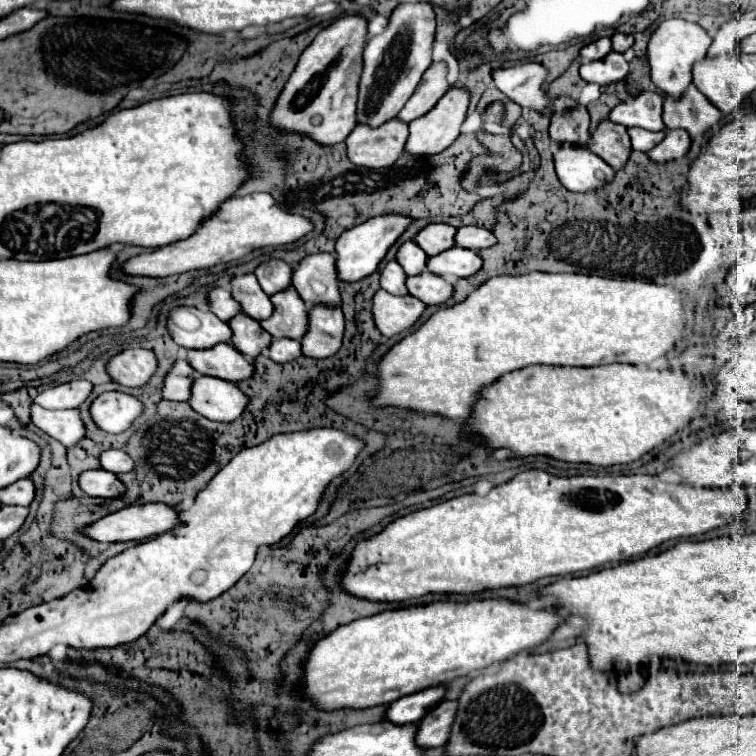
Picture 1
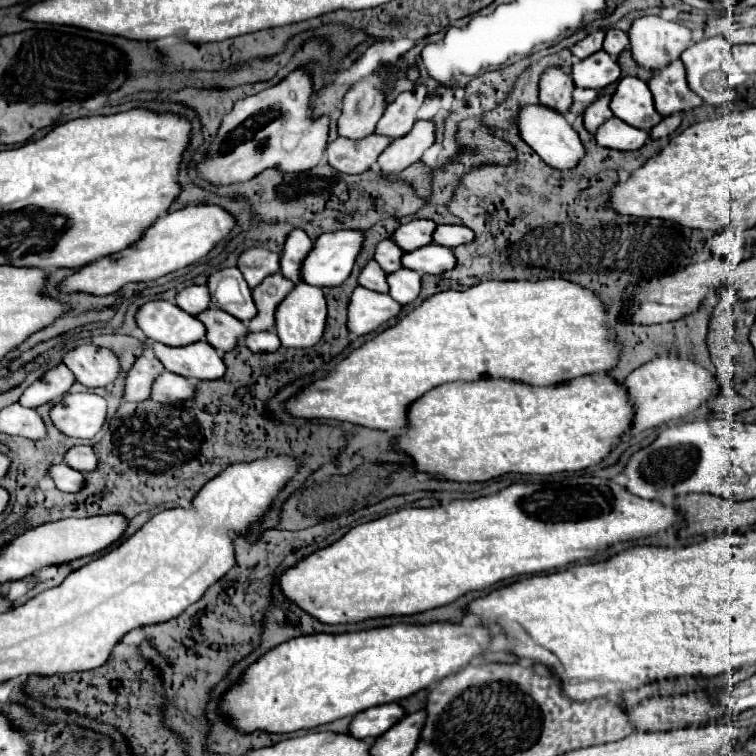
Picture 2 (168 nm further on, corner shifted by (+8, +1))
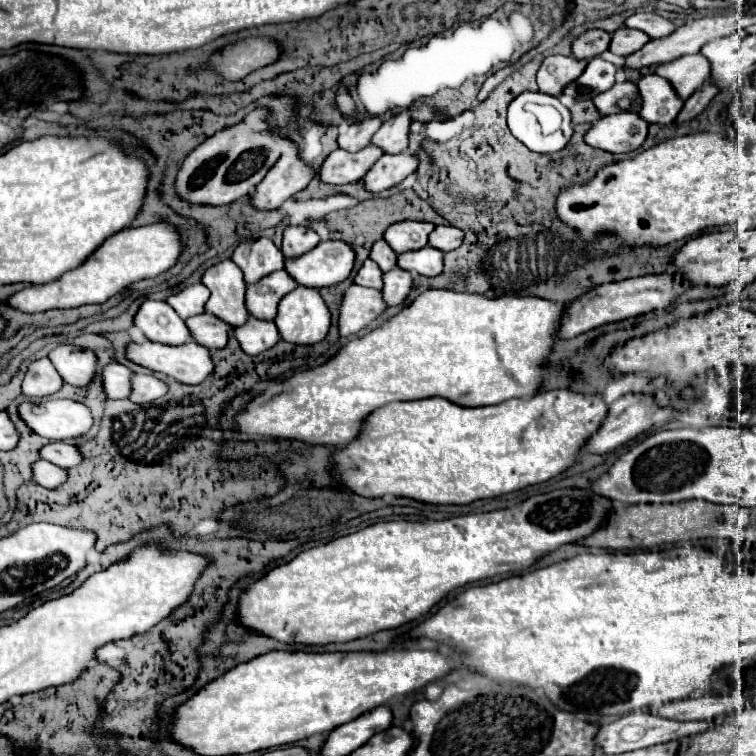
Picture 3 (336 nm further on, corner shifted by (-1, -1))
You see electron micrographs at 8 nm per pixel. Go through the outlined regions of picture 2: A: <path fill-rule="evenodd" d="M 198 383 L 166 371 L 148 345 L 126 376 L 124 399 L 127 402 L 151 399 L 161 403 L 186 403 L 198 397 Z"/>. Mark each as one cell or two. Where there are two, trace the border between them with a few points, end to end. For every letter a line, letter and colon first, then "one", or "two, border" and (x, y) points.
A: two, border (166, 372), (154, 382), (150, 398)

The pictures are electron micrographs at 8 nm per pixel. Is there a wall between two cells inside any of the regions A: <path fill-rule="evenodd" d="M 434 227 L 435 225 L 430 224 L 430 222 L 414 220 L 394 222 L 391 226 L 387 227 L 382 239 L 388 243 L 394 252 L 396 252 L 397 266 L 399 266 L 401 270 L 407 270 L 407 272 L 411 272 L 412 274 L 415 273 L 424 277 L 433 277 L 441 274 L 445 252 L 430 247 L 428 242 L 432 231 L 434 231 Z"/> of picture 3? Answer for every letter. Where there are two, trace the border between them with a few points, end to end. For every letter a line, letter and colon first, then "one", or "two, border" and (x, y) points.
A: two, border (428, 245), (426, 244), (410, 251), (403, 251), (397, 255)

